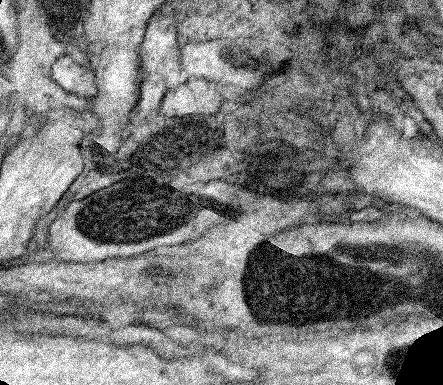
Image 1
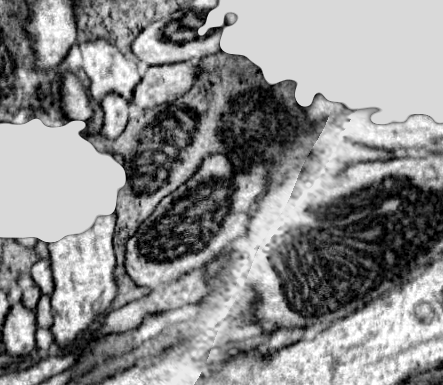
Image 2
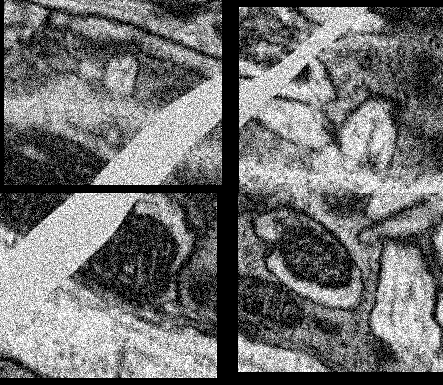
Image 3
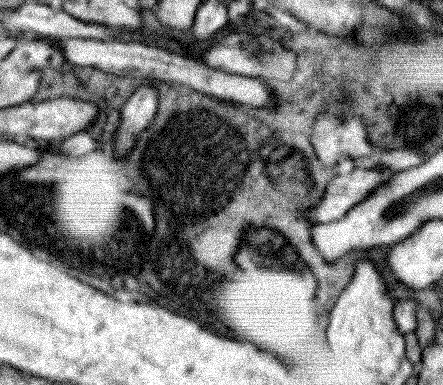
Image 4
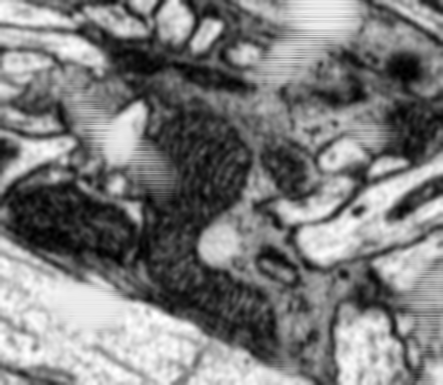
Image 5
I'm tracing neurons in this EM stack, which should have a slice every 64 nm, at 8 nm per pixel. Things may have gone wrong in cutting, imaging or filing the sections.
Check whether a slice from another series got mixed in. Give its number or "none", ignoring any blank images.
none

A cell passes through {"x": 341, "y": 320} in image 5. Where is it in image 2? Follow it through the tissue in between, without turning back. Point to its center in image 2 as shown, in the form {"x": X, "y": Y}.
{"x": 81, "y": 256}

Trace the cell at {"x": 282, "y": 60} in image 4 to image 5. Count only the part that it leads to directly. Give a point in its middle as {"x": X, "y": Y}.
{"x": 243, "y": 54}

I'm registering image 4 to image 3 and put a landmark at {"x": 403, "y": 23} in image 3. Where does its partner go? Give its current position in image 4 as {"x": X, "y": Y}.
{"x": 383, "y": 7}

